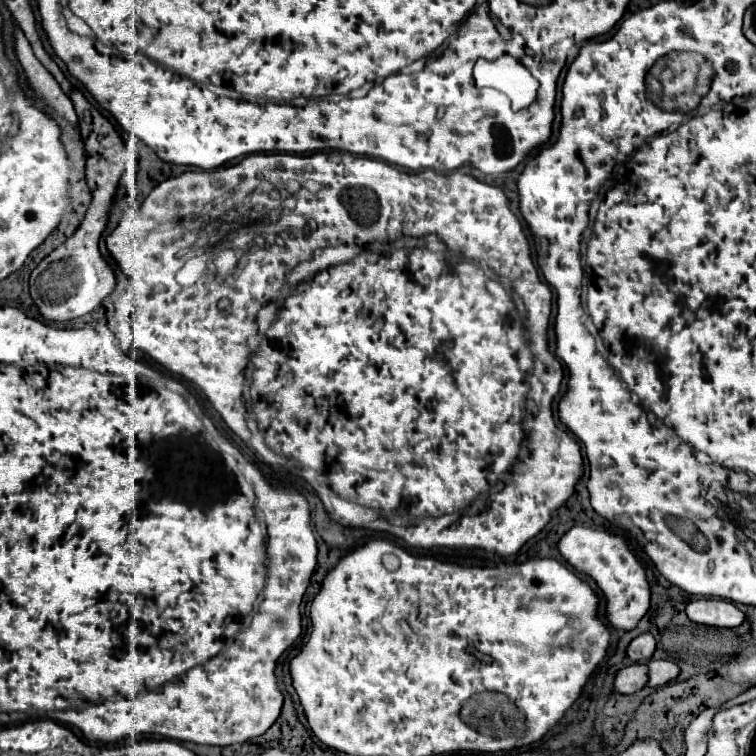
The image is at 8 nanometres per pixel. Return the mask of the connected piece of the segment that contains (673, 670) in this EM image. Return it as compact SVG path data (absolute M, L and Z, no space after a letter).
M648 660L648 684L650 688L664 686L672 682L680 672L680 666L676 662L668 660Z

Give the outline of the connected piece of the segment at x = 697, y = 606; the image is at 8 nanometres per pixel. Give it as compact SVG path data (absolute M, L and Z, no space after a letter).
M722 598L694 600L686 606L686 614L696 624L718 626L718 628L734 628L744 620L744 614L732 602Z

